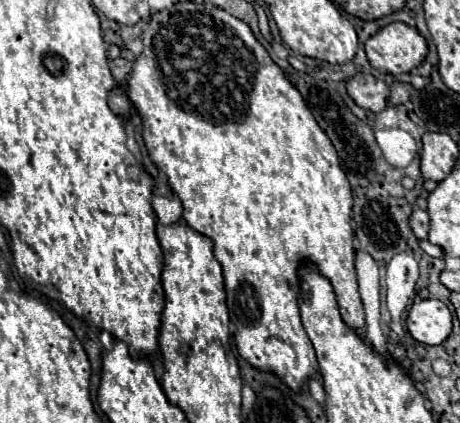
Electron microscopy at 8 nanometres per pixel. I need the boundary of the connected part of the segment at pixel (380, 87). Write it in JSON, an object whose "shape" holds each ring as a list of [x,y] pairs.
{"shape":[[[355,74],[347,82],[347,92],[355,100],[355,104],[365,110],[381,112],[387,108],[389,86],[371,74]]]}

